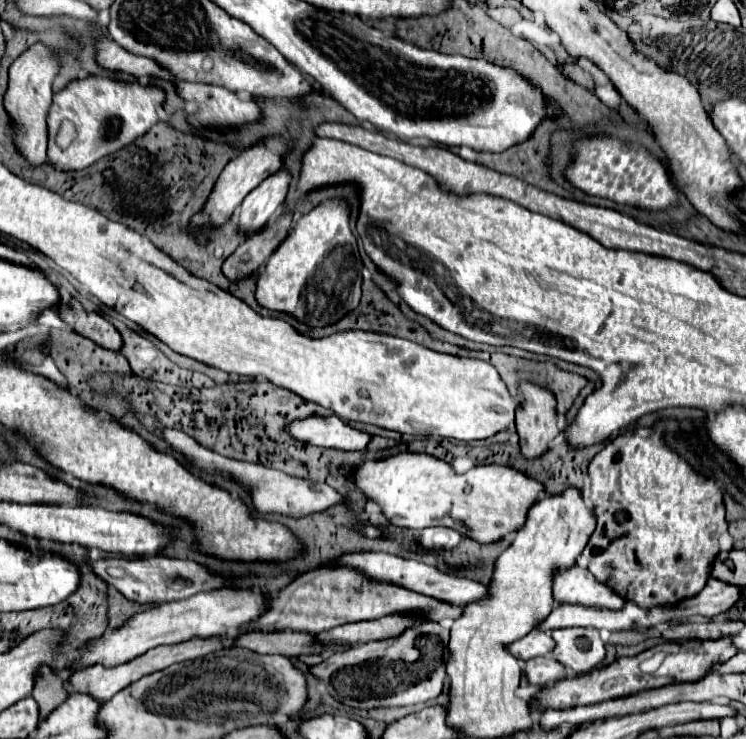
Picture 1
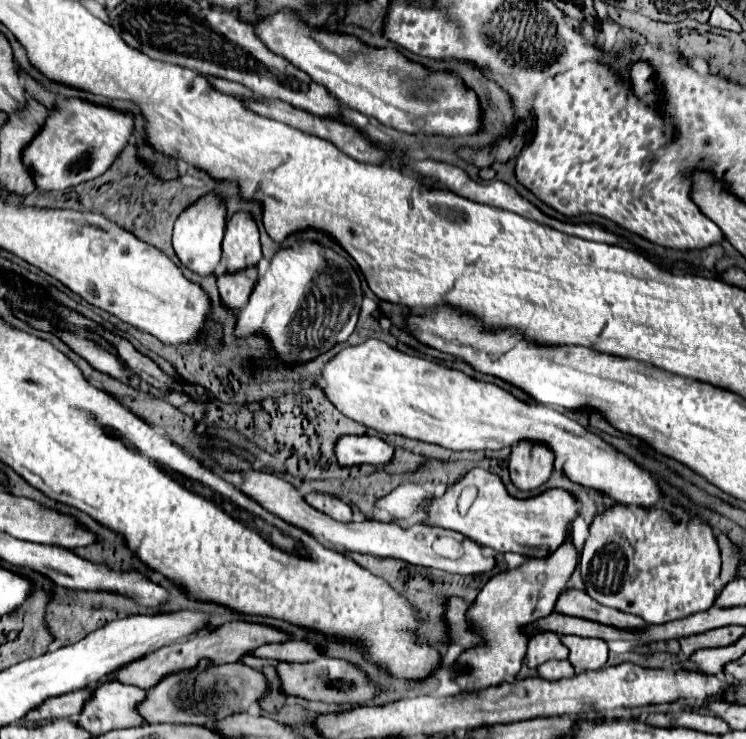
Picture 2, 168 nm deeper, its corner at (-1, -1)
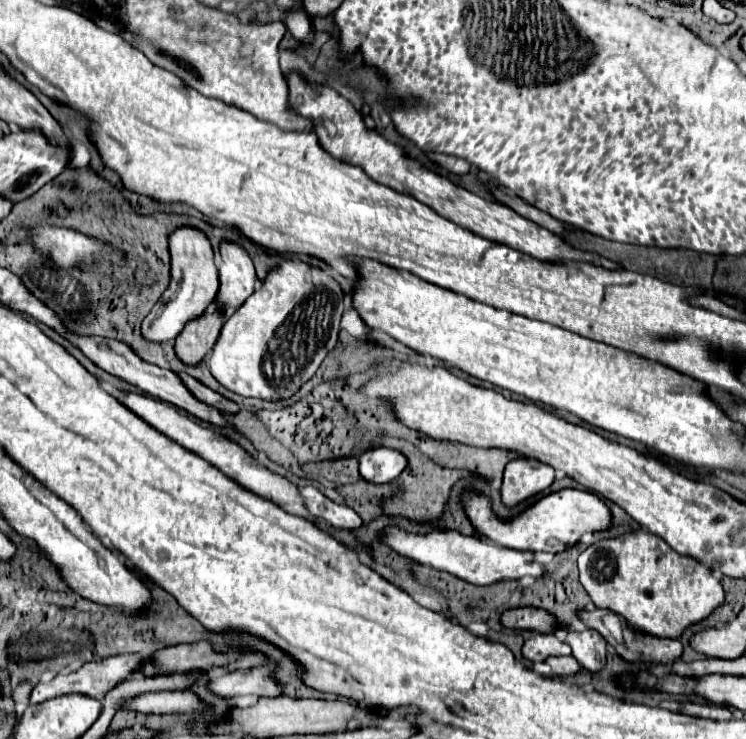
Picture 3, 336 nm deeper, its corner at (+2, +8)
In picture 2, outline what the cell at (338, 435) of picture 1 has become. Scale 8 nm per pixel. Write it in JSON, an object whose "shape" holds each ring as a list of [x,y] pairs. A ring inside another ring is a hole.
{"shape":[[[344,436],[336,444],[336,458],[340,466],[372,464],[384,466],[392,460],[394,448],[374,436]]]}

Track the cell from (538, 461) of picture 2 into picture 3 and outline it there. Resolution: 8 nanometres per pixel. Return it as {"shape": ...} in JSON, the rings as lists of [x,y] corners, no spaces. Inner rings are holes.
{"shape":[[[529,457],[511,459],[505,467],[501,497],[505,505],[515,505],[525,501],[527,497],[537,495],[539,491],[547,489],[553,483],[555,469],[547,463]]]}

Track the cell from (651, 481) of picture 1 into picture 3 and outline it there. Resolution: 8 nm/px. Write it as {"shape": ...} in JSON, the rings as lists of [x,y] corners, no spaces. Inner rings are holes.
{"shape":[[[645,529],[627,531],[615,539],[601,539],[593,543],[579,555],[579,573],[581,585],[595,607],[611,609],[623,615],[631,627],[657,637],[679,637],[687,625],[705,619],[725,599],[721,583],[713,577],[713,571],[709,571],[705,563],[697,563],[693,557],[673,551],[661,537]]]}

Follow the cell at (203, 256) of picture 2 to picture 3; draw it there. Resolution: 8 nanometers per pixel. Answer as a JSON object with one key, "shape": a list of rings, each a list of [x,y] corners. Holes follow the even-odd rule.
{"shape":[[[181,225],[169,235],[169,251],[171,251],[171,285],[161,297],[161,301],[151,309],[151,313],[143,319],[141,331],[149,341],[169,341],[175,339],[189,319],[199,317],[217,297],[219,291],[219,273],[215,267],[215,253],[209,237],[195,227]]]}

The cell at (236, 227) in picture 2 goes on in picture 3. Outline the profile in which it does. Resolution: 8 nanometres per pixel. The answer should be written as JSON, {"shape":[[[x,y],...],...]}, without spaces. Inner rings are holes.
{"shape":[[[223,241],[219,247],[219,295],[217,305],[227,311],[227,317],[233,315],[233,311],[255,291],[255,265],[249,257],[249,253],[233,241]]]}

